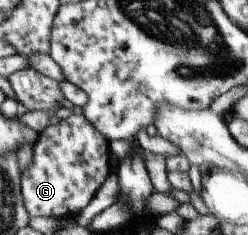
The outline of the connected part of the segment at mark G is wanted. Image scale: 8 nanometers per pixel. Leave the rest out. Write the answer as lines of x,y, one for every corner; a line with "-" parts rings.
78,113
72,114
61,120
56,125
48,125
42,133
38,134
38,139
33,147
32,161
24,169
21,175
21,192
26,211
31,217
57,217
70,218
77,216
90,201
96,192
103,186
106,178
112,172
110,157
111,147
102,133

